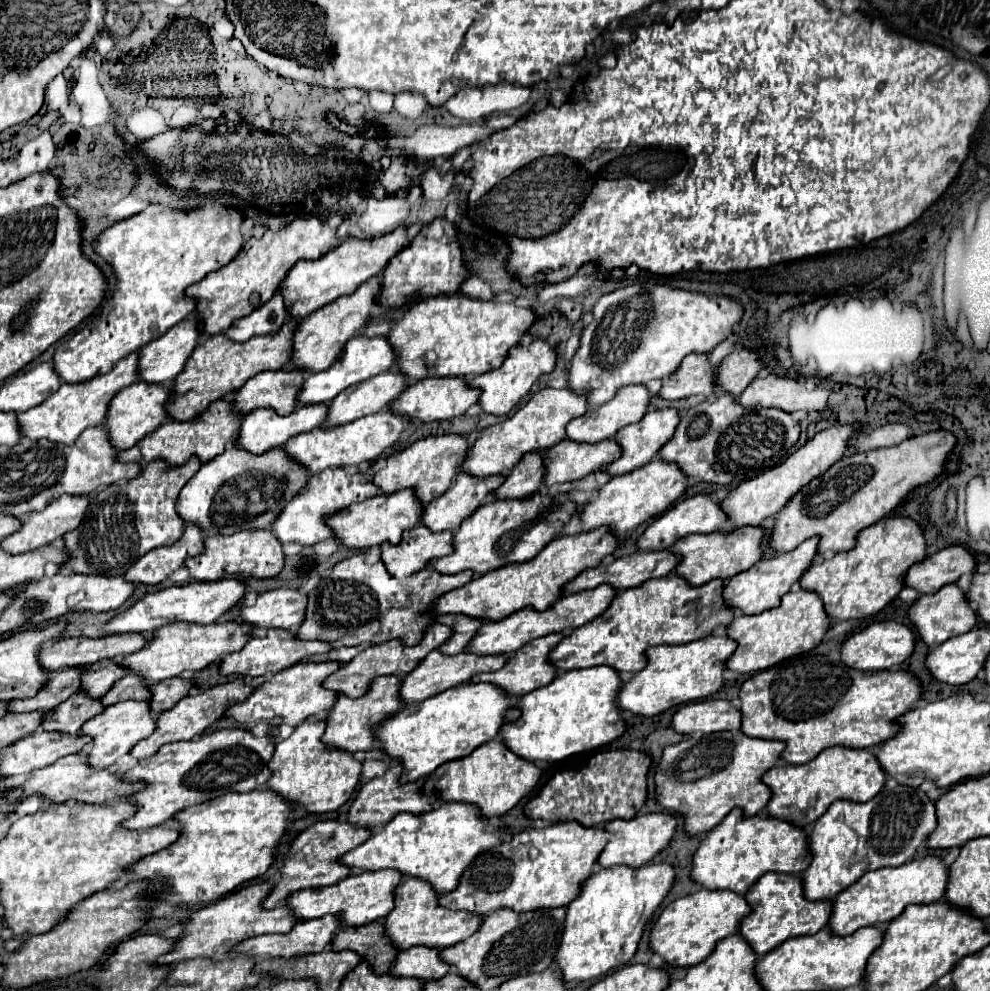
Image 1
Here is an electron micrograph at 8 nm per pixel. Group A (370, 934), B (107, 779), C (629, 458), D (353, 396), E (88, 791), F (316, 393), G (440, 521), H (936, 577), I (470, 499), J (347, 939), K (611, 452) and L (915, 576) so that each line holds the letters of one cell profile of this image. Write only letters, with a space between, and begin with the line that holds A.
A J
B E
C
D
F
G I
H L
K

